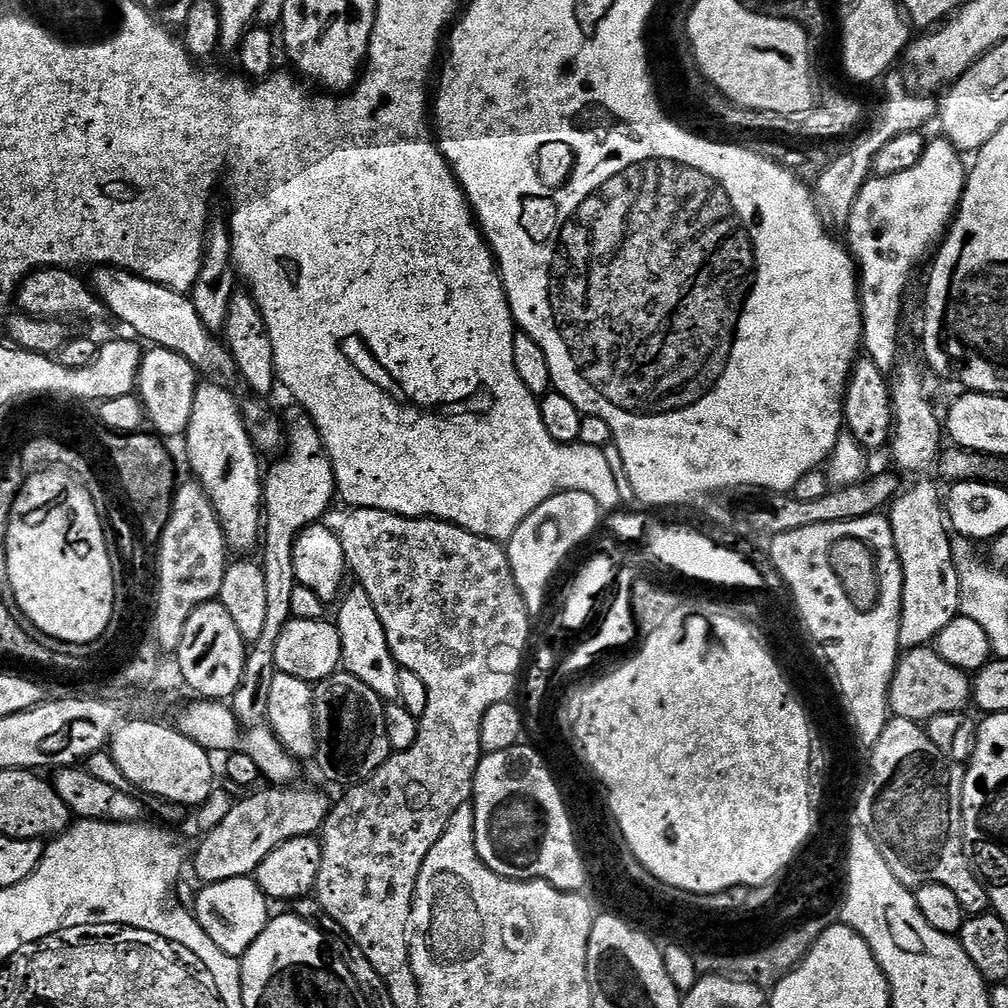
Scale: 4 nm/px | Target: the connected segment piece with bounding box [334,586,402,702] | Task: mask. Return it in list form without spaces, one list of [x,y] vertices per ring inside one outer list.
[[[352,586],[348,597],[346,596],[347,592],[339,601],[340,609],[337,610],[336,616],[334,615],[334,623],[342,642],[340,663],[343,671],[366,682],[366,686],[370,686],[370,690],[377,692],[381,700],[395,701],[398,697],[398,674],[402,669],[388,648],[386,634],[382,630],[382,622],[378,618],[378,610],[374,610],[374,602],[370,602],[364,588]]]

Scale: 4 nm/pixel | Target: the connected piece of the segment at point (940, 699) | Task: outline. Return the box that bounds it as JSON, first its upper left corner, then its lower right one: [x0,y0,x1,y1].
[888,647,972,722]

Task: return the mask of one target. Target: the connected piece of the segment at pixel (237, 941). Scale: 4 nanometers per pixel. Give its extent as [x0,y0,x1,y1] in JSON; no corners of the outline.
[194,876,270,958]

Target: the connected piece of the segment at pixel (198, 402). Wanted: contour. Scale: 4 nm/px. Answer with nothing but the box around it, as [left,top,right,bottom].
[186,382,262,549]

